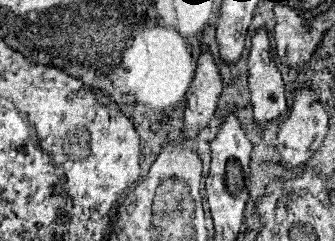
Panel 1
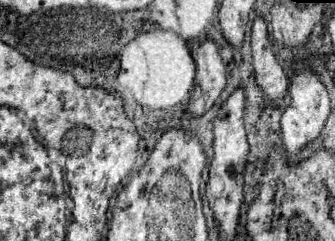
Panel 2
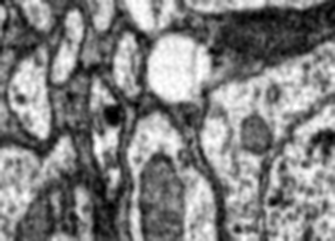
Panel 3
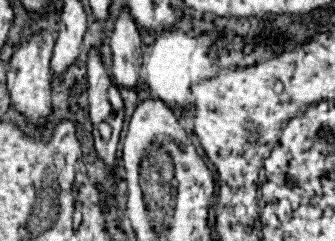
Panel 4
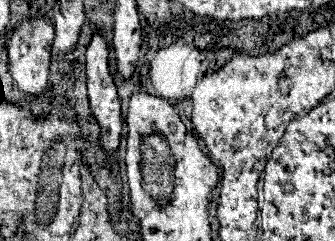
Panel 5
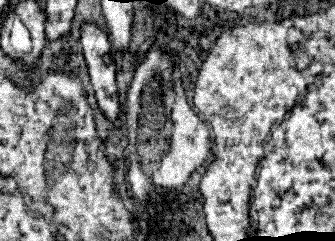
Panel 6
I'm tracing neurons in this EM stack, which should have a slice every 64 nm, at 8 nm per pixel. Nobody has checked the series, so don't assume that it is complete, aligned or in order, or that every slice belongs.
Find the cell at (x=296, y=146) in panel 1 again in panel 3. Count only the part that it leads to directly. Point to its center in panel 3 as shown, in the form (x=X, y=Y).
(x=28, y=89)

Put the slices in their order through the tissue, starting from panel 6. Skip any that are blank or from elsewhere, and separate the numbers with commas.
6, 5, 4, 3, 2, 1

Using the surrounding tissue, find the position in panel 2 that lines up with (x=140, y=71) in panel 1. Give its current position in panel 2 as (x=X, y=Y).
(x=138, y=77)

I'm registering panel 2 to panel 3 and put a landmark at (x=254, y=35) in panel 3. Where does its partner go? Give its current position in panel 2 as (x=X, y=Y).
(x=78, y=36)

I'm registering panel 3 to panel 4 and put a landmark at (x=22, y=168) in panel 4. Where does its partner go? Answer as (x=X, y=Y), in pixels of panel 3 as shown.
(x=20, y=168)

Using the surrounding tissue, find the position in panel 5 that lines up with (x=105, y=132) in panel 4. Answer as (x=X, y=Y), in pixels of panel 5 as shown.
(x=106, y=134)

